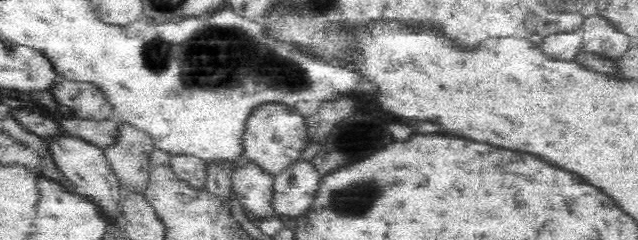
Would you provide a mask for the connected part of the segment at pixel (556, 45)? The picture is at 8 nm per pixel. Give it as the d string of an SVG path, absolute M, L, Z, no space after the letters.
M576 29L546 35L537 47L548 57L570 61L581 50L582 34Z

